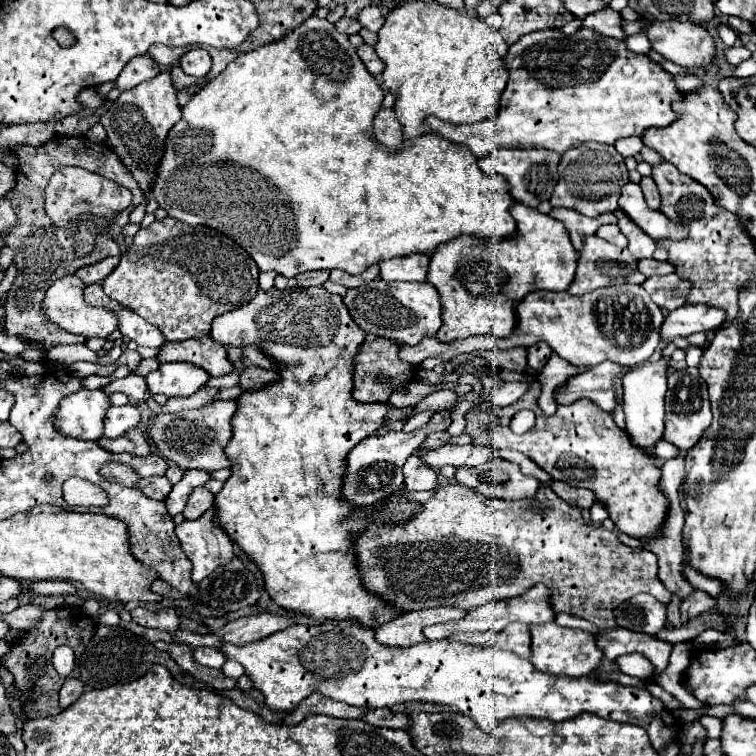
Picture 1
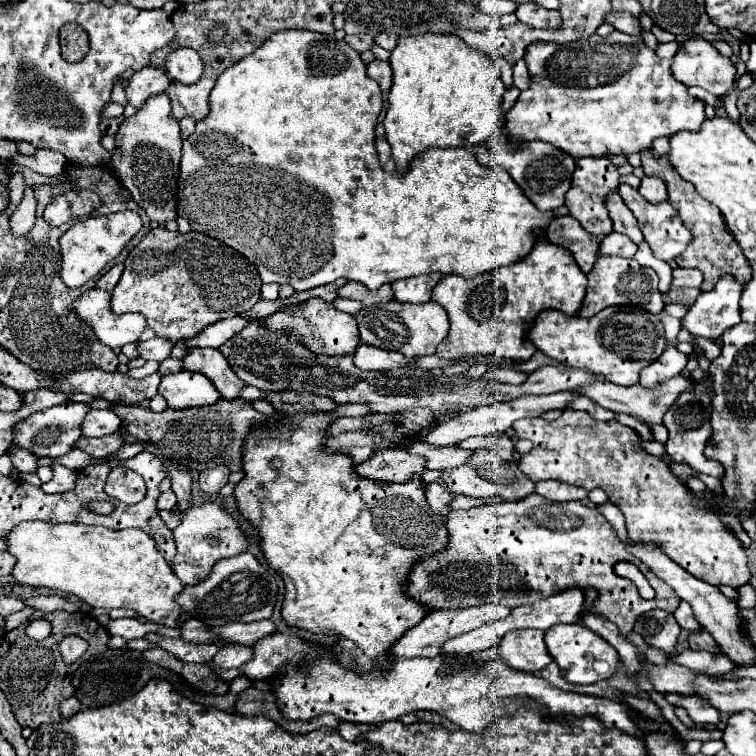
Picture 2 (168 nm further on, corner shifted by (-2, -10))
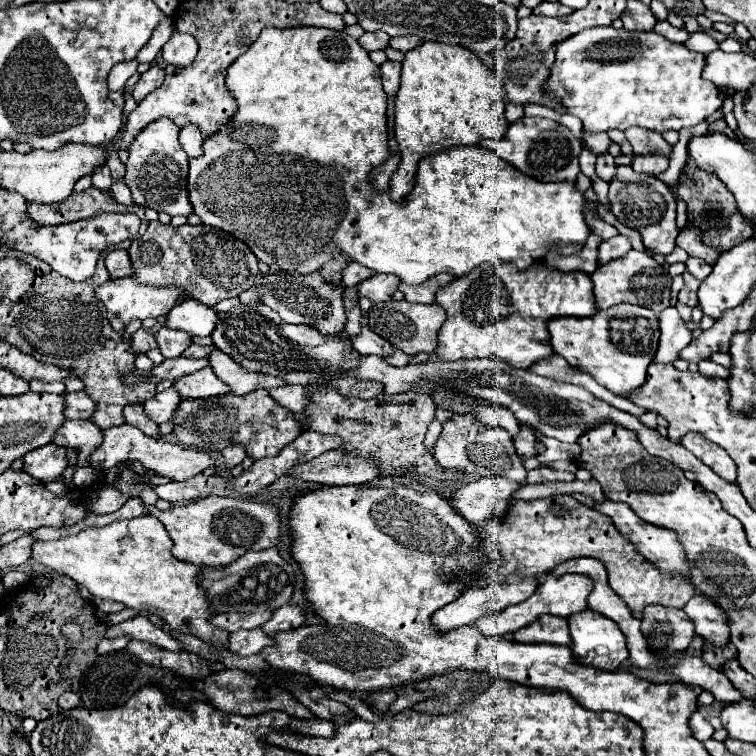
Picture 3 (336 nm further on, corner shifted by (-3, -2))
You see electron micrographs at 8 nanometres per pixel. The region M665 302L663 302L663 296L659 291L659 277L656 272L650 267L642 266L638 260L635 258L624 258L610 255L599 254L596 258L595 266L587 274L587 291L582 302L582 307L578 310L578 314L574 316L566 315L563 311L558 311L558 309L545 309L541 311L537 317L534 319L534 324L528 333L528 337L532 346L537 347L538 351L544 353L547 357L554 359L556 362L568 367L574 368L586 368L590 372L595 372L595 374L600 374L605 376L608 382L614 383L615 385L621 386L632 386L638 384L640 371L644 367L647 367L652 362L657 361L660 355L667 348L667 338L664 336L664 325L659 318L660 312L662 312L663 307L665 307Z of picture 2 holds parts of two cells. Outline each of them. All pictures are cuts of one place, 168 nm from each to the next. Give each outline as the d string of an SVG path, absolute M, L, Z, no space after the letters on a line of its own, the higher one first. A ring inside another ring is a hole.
M599 254L595 266L587 274L587 291L577 316L593 317L611 306L641 307L650 313L660 314L665 304L659 291L658 274L652 268L642 266L635 258Z
M633 306L606 307L589 318L545 309L535 317L528 337L532 346L556 362L586 368L605 376L608 382L626 387L638 384L640 371L657 361L668 344L659 314Z

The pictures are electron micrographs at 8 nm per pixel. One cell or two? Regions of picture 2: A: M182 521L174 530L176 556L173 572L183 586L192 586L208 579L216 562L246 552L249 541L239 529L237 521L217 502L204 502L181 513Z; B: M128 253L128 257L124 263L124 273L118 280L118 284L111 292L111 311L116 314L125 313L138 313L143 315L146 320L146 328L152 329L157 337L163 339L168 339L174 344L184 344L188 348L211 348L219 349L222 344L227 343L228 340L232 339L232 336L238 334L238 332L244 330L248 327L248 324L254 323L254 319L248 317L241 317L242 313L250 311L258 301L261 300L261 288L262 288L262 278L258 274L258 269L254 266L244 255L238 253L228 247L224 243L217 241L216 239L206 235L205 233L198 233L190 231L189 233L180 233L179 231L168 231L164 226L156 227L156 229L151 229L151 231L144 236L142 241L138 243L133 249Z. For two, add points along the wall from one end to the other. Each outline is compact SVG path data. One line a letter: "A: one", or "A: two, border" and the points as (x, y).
A: one
B: two, border (240, 316), (236, 315), (214, 322), (206, 326), (198, 334), (188, 338), (184, 343)

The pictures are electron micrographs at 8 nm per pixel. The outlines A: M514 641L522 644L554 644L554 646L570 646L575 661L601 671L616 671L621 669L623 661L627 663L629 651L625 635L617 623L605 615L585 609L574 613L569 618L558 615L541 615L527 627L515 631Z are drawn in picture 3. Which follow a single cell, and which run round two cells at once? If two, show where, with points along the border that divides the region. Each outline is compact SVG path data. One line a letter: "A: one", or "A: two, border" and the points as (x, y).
A: two, border (568, 618), (567, 626), (571, 639), (570, 645)

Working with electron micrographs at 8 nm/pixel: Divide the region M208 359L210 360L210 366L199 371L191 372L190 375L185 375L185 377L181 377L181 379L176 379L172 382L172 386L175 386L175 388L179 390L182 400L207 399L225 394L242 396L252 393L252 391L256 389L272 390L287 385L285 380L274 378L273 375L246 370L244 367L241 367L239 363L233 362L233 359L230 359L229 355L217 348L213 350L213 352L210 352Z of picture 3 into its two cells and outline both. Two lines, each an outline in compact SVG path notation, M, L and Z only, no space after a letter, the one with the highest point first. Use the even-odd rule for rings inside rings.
M217 348L210 352L208 359L215 375L229 385L232 395L242 396L256 389L272 390L287 385L285 380L274 378L273 375L246 370Z
M211 366L191 372L190 375L185 375L181 379L174 380L172 386L179 390L182 400L207 399L231 394L229 385L217 378Z

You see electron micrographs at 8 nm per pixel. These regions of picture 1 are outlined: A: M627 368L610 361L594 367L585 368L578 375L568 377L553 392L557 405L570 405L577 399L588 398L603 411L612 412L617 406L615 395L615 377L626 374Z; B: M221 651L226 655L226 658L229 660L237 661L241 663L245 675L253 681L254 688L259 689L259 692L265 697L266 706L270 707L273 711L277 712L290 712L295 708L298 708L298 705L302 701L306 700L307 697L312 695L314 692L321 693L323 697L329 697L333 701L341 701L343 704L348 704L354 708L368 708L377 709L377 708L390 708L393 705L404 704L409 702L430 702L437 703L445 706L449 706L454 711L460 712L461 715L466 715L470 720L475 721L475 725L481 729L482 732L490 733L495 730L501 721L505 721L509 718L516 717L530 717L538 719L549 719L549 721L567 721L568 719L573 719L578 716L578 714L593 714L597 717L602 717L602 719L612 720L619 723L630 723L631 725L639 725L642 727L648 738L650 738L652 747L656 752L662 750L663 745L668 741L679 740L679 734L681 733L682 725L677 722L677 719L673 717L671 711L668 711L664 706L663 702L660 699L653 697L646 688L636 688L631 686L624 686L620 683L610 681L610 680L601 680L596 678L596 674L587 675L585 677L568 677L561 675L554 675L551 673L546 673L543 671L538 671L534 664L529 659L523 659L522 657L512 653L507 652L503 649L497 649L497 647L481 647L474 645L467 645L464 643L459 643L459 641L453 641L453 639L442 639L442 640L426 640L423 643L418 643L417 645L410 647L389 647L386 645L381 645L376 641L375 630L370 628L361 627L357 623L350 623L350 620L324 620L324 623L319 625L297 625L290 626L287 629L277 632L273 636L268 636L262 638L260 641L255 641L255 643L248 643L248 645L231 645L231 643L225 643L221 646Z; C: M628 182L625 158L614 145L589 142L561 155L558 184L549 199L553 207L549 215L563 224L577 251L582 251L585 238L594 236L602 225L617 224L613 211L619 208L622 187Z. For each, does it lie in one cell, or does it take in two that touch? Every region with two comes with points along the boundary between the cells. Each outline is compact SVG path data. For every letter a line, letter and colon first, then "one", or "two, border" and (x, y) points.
A: one
B: one
C: two, border (553, 207), (572, 208), (590, 217), (605, 212), (612, 212)

